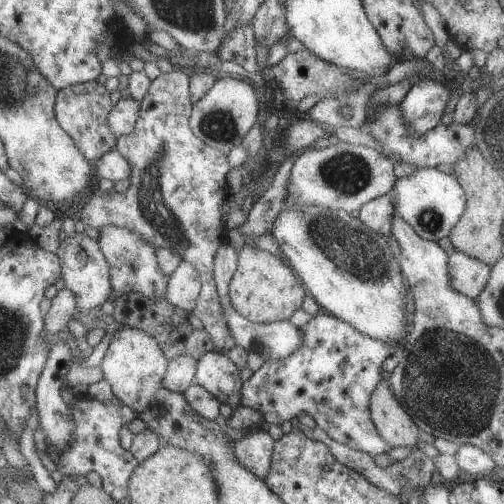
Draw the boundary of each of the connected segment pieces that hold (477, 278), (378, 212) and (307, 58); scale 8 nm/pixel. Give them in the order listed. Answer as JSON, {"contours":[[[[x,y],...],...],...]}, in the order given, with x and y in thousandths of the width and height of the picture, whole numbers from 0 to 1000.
{"contours":[[[[901,498],[889,508],[887,540],[895,571],[923,591],[942,595],[970,554],[972,530],[927,504]]],[[[766,385],[720,405],[712,413],[708,433],[726,452],[732,452],[744,464],[768,472],[774,466],[772,456],[776,456],[780,417],[784,413],[778,385]]],[[[607,97],[565,107],[558,121],[532,131],[530,141],[532,153],[548,161],[558,173],[565,198],[581,204],[591,204],[599,194],[623,187],[633,196],[661,194],[661,190],[673,194],[677,188],[712,179],[712,173],[724,163],[698,155],[675,133],[643,123]]]]}

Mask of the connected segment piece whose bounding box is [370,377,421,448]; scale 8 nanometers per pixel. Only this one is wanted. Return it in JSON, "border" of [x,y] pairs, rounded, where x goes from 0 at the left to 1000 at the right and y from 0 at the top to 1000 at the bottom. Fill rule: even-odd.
{"border":[[[760,748],[734,786],[734,829],[748,863],[768,885],[819,889],[835,857],[796,810]]]}

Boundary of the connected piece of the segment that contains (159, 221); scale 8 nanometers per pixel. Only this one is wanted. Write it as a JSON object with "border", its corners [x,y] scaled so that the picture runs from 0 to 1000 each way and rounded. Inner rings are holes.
{"border":[[[345,137],[335,145],[319,145],[302,159],[280,194],[270,250],[252,270],[230,270],[228,296],[258,329],[256,373],[232,383],[222,373],[216,379],[185,387],[173,397],[159,419],[157,437],[179,460],[194,458],[204,448],[228,448],[272,464],[300,492],[323,492],[351,504],[363,520],[379,524],[395,548],[397,575],[383,623],[403,643],[423,685],[423,692],[442,698],[462,690],[466,679],[446,647],[446,631],[435,607],[435,587],[423,556],[423,508],[437,486],[448,482],[446,438],[438,437],[438,415],[450,397],[454,377],[446,361],[446,345],[456,331],[448,306],[438,306],[415,290],[407,290],[379,264],[373,240],[381,204],[375,198],[375,145]]]}

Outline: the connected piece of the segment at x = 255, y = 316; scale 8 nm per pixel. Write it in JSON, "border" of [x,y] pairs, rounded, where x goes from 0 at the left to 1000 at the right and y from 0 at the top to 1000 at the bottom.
{"border":[[[482,486],[470,502],[466,540],[452,562],[458,609],[498,641],[538,641],[575,631],[583,617],[599,613],[609,587],[601,563],[562,516],[514,492]]]}

